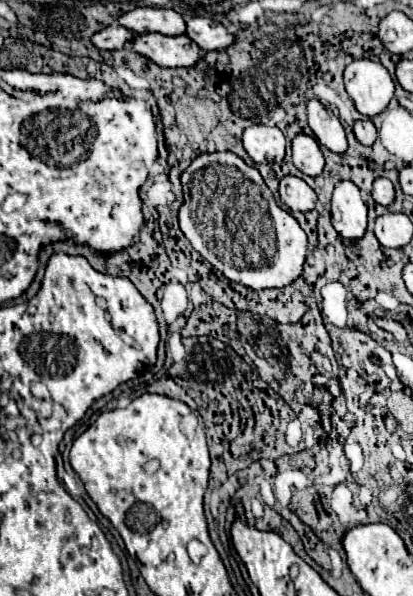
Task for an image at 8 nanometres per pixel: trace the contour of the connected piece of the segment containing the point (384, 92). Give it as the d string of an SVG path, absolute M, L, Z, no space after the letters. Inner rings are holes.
M359 59L347 65L345 89L357 111L365 117L383 113L395 95L395 83L389 71L381 63L369 59Z

